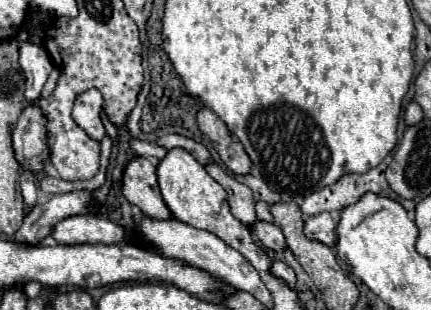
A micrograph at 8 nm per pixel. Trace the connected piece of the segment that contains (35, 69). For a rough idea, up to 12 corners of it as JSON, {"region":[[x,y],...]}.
{"region":[[18,32],[26,102],[40,98],[54,64],[42,46]]}

